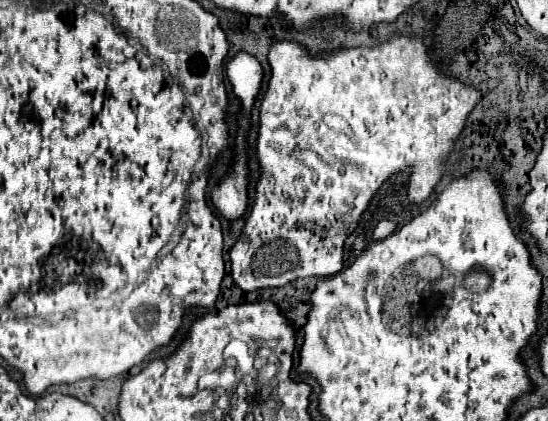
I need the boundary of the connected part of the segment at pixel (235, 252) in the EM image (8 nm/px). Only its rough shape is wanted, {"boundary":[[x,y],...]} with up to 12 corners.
{"boundary":[[421,40],[269,50],[231,276],[327,278],[423,202],[481,94]]}

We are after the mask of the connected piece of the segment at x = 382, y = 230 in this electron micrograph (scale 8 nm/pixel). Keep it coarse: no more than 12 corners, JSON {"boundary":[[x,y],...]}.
{"boundary":[[379,220],[373,228],[373,240],[387,238],[397,220]]}

